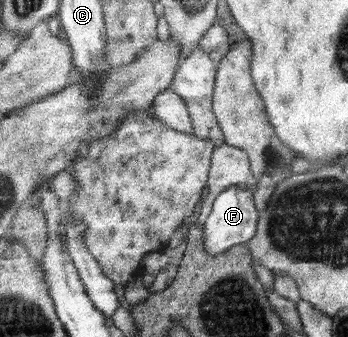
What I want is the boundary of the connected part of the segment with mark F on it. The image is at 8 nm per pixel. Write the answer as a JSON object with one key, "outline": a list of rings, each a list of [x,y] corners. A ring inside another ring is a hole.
{"outline":[[[228,186],[216,197],[210,215],[204,219],[204,246],[206,254],[220,256],[230,247],[247,244],[256,235],[259,211],[255,205],[255,193],[245,186]]]}

